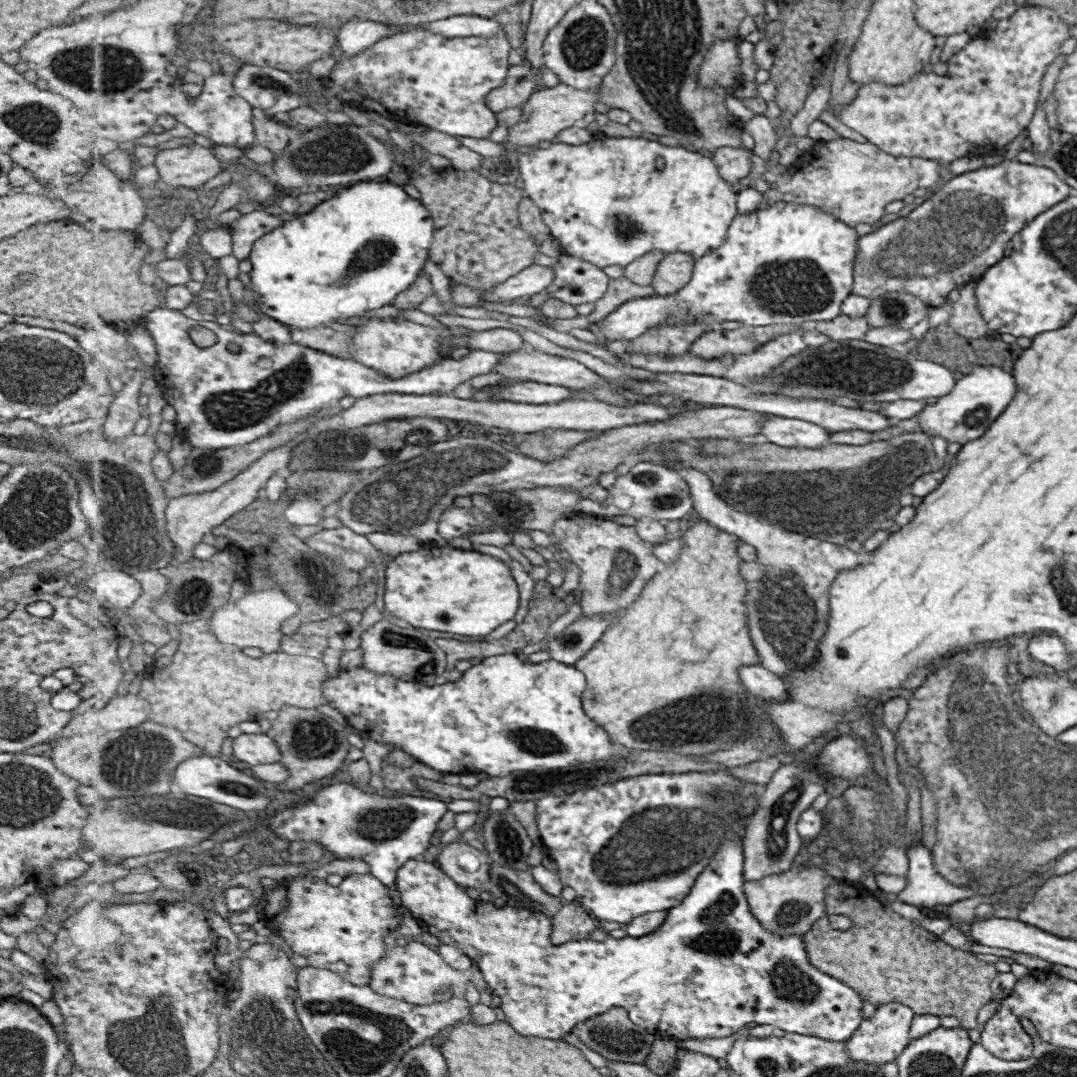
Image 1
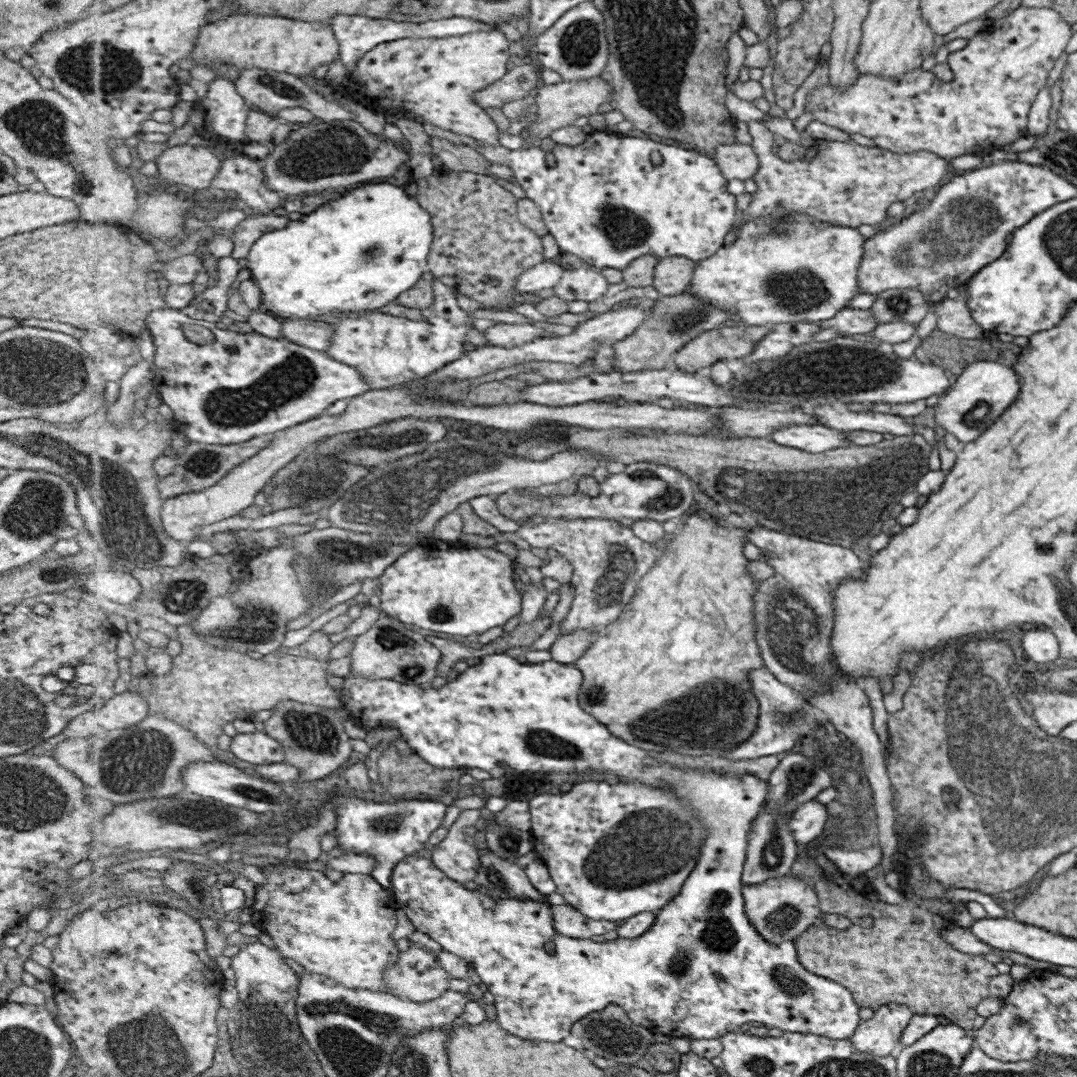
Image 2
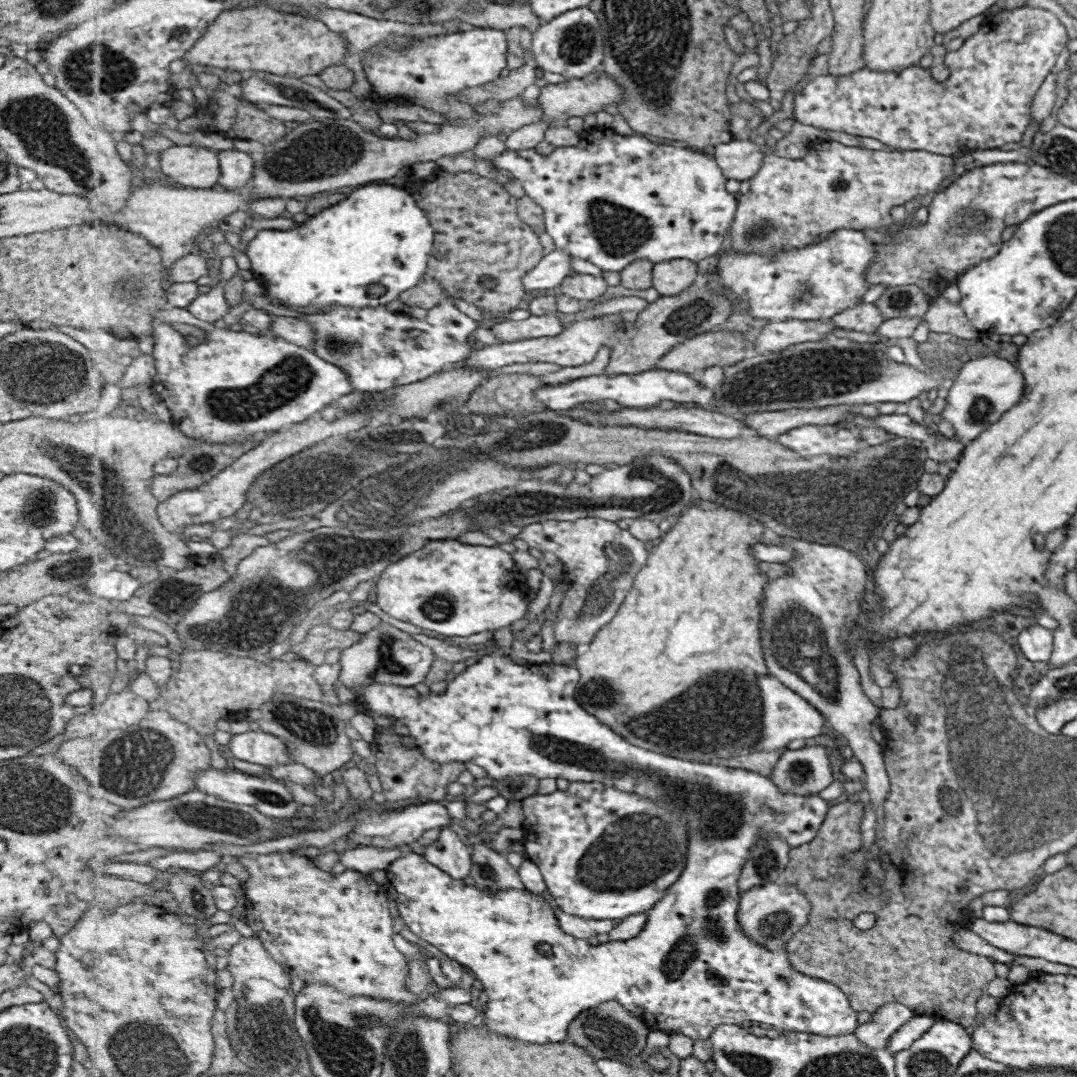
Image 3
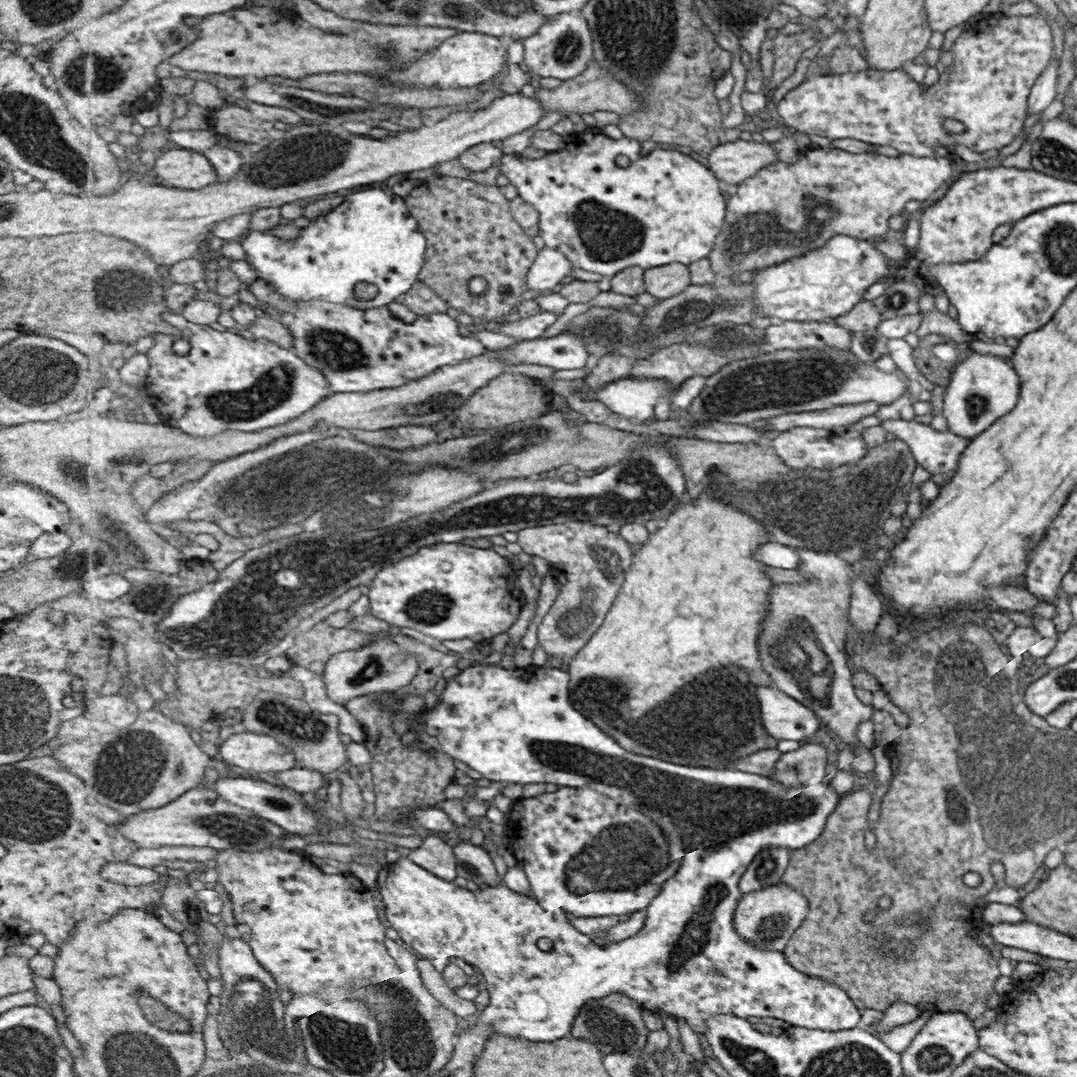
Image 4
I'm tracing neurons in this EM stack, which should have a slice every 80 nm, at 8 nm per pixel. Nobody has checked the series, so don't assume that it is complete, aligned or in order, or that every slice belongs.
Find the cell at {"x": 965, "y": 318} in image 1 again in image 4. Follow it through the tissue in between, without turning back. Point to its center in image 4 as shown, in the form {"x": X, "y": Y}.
{"x": 934, "y": 322}

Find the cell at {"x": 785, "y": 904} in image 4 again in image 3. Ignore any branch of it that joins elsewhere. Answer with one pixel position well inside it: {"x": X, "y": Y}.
{"x": 771, "y": 915}

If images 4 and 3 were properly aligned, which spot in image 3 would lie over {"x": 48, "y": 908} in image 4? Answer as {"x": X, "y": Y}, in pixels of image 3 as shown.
{"x": 55, "y": 905}

